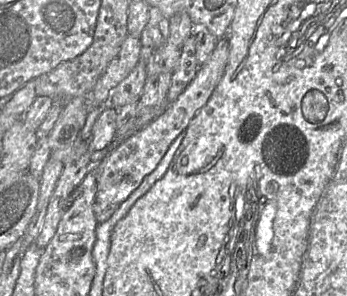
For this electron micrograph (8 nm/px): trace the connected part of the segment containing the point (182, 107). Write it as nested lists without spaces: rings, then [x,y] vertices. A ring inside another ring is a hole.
[[[226,36],[217,41],[208,60],[199,67],[195,77],[165,110],[145,127],[112,148],[95,169],[97,193],[93,205],[95,218],[103,223],[111,218],[120,204],[139,187],[143,179],[157,167],[170,145],[185,132],[191,120],[206,105],[219,85],[229,58]]]

